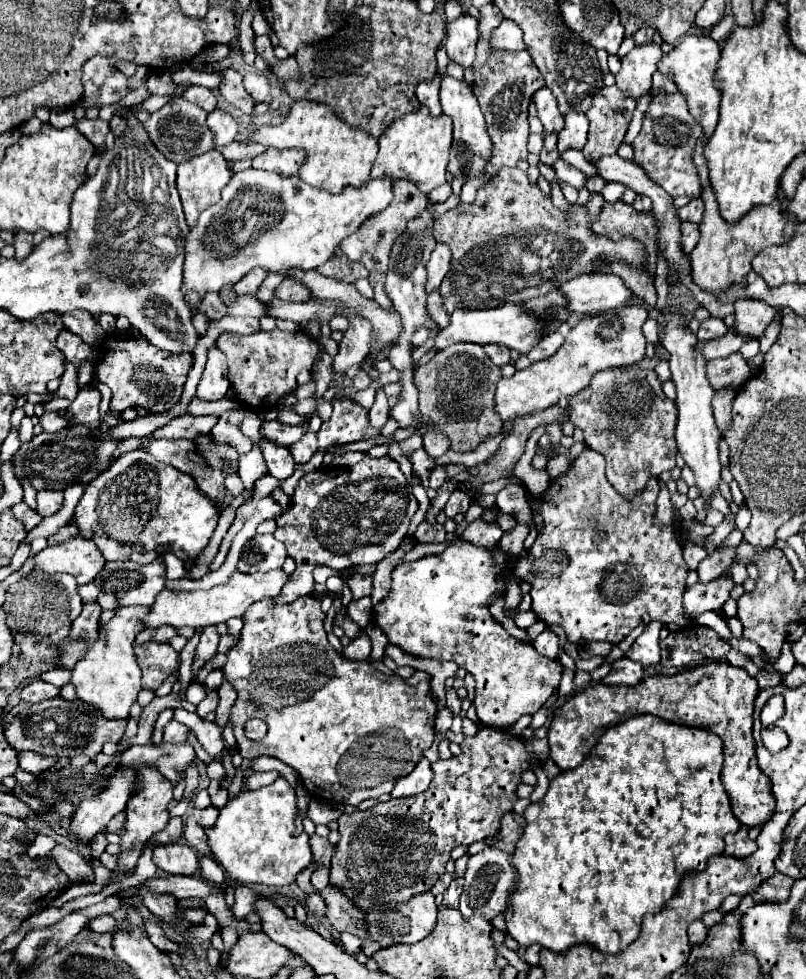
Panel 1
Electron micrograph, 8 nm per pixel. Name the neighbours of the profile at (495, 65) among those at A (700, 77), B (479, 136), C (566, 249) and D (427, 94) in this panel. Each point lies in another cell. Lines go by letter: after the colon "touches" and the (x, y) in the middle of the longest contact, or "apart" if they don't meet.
A: apart
B: touches (486, 127)
C: touches (500, 168)
D: apart

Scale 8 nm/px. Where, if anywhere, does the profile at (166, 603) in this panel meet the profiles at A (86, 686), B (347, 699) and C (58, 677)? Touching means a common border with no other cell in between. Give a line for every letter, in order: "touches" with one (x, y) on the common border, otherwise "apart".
A: touches (144, 617)
B: touches (256, 602)
C: apart

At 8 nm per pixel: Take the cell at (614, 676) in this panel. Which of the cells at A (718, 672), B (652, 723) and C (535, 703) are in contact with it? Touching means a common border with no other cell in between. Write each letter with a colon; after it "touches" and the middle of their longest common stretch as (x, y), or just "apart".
A: touches (622, 684)
B: apart
C: apart

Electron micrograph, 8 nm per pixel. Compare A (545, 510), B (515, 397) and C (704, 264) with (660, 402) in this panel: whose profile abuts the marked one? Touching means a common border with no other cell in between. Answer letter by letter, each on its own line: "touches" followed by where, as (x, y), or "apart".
A: touches (609, 481)
B: touches (600, 370)
C: apart

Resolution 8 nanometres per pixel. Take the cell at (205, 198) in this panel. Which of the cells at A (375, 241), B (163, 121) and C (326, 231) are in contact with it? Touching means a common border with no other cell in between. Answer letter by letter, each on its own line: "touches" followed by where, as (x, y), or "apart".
A: apart
B: touches (193, 156)
C: touches (214, 202)

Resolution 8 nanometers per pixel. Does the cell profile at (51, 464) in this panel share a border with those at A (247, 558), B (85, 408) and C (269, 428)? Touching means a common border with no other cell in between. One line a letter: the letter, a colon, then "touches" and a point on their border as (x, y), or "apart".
A: apart
B: touches (75, 425)
C: apart

